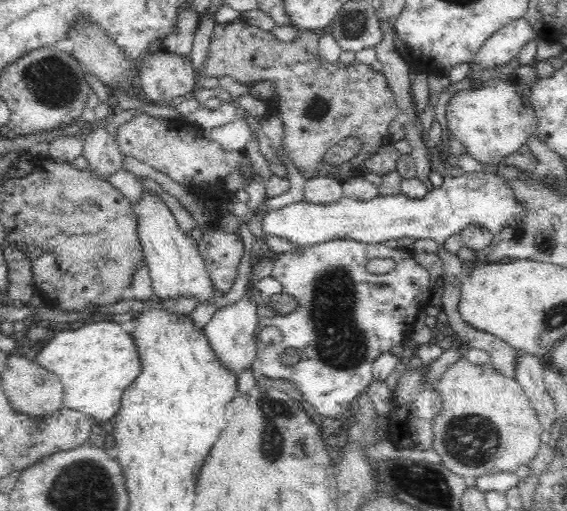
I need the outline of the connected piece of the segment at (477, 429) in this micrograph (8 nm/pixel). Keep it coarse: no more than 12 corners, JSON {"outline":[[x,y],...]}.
{"outline":[[466,358],[434,385],[448,472],[515,473],[544,432],[521,384]]}

